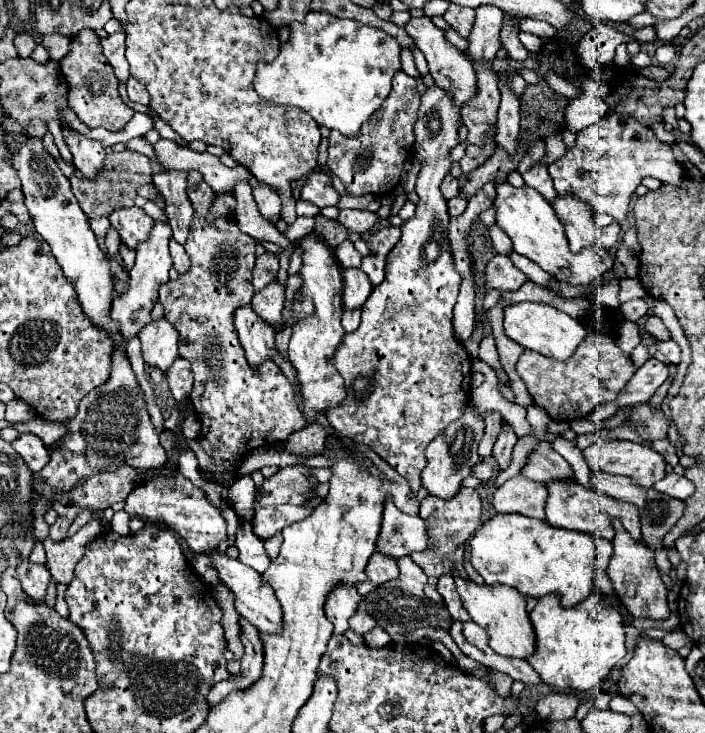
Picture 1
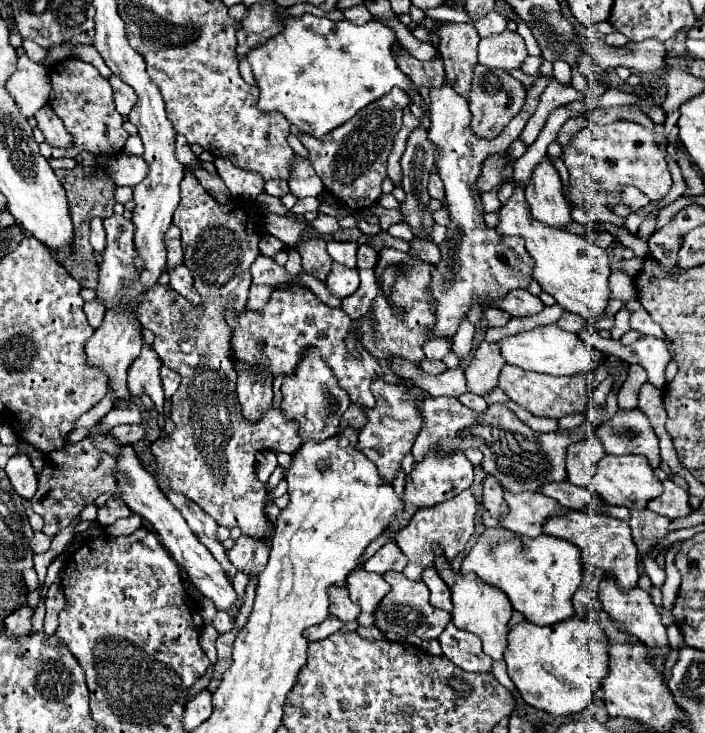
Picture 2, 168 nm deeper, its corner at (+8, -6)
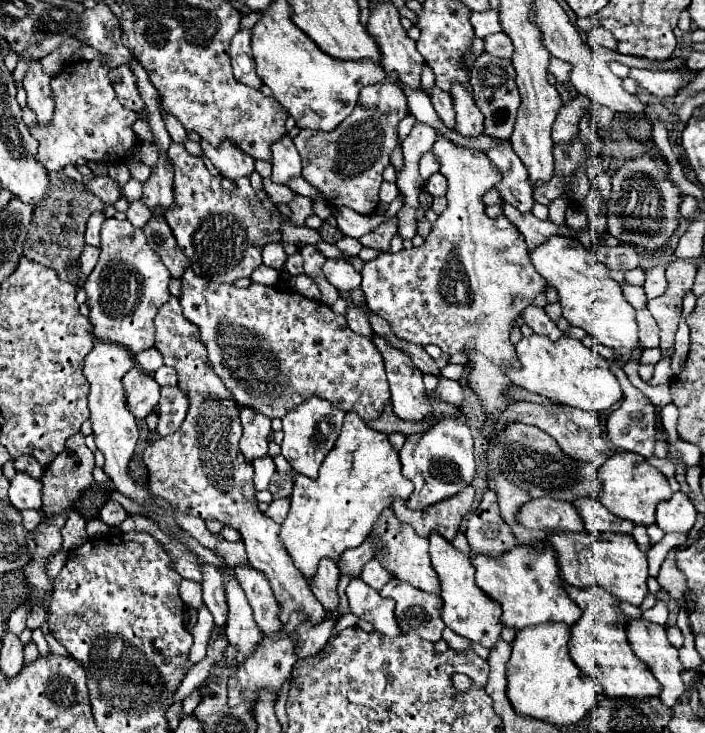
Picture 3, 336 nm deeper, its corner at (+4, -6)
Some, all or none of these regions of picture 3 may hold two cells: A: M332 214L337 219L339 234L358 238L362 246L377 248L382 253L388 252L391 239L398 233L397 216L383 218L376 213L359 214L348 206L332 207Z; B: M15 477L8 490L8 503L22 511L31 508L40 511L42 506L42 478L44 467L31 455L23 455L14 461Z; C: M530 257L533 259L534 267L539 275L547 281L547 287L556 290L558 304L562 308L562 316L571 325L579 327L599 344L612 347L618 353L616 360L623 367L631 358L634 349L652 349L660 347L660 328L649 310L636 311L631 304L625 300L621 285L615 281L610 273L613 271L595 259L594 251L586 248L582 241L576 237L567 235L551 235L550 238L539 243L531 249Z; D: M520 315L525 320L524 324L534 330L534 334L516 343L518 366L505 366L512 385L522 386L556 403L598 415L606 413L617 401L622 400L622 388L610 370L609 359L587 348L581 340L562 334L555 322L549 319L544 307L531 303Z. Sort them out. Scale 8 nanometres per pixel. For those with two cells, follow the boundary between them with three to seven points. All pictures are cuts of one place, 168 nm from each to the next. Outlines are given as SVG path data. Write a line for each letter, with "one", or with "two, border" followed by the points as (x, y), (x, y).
A: two, border (386, 218), (372, 229), (358, 239)
B: two, border (17, 471), (26, 471), (32, 477), (39, 480)
C: two, border (636, 311), (637, 341), (640, 346)
D: two, border (534, 333), (546, 335), (552, 339), (556, 339), (563, 334)

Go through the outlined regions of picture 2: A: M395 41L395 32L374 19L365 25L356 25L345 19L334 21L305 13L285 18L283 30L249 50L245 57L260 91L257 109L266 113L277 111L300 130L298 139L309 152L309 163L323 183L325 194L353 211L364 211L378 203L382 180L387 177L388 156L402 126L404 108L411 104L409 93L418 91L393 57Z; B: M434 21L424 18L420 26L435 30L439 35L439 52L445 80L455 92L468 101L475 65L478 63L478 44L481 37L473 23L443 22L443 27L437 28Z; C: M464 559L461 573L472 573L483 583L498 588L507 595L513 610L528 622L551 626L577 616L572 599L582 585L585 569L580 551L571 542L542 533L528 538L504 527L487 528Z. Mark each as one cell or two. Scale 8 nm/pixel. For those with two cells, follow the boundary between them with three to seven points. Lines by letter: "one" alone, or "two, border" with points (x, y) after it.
A: two, border (408, 95), (399, 86), (393, 86), (320, 137), (306, 132), (301, 133)
B: one
C: one

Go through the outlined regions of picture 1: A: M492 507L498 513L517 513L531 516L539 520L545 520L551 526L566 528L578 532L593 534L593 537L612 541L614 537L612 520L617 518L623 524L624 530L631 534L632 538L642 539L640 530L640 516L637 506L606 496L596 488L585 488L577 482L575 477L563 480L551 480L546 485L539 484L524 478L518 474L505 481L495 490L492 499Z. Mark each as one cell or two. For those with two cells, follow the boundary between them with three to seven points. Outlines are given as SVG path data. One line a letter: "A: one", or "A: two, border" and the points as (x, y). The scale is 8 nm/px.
A: two, border (546, 485), (547, 497), (543, 506), (545, 519)

